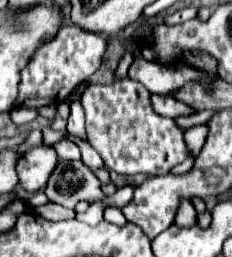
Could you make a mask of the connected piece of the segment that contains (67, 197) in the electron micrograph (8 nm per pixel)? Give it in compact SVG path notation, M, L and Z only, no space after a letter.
M60 162L52 172L44 192L52 202L72 210L80 200L94 202L104 198L100 180L82 162Z

